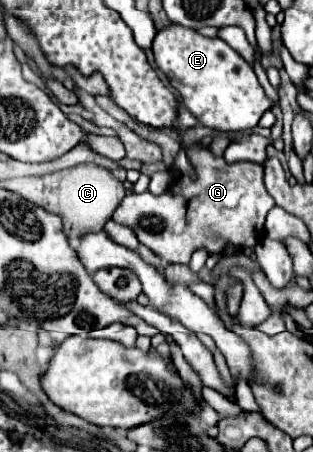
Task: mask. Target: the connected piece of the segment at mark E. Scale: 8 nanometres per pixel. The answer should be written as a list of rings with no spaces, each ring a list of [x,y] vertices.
[[[173,23],[157,33],[157,39],[153,41],[153,57],[157,67],[181,93],[183,105],[197,115],[199,123],[205,127],[229,133],[253,129],[261,115],[273,107],[273,101],[265,95],[249,63],[217,37],[209,39],[193,29],[177,27]]]

